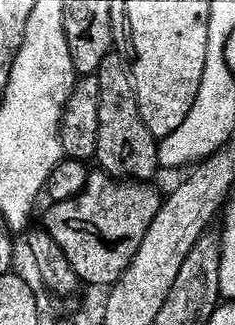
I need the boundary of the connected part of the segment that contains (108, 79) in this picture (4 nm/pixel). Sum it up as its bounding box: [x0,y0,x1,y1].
[95,51,158,182]

